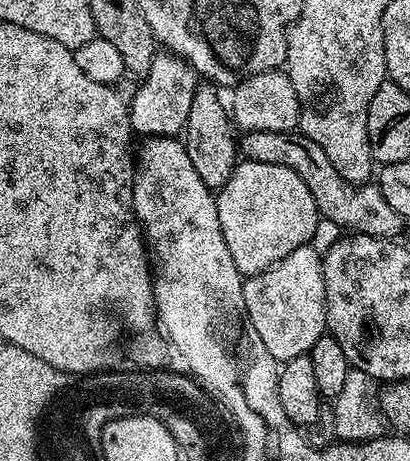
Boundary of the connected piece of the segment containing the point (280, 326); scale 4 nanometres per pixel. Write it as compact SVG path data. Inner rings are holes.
M310 244L296 248L296 252L288 252L288 256L284 256L284 260L280 260L272 268L249 275L242 283L242 291L246 319L250 321L252 328L256 328L256 336L260 336L264 348L268 348L268 356L272 356L279 364L296 356L309 354L312 344L316 344L316 340L320 340L327 333L322 255Z

